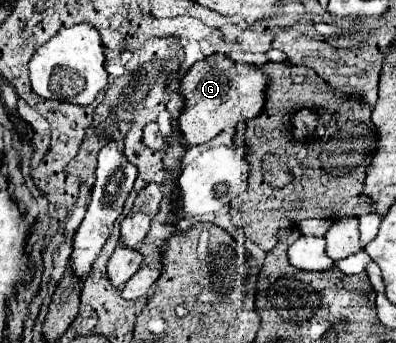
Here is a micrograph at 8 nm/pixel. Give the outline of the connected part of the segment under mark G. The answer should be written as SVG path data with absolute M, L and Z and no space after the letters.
M223 53L197 61L181 81L181 95L187 105L179 117L179 127L185 145L201 145L223 129L257 117L265 109L267 83L269 77L257 65L239 65Z

